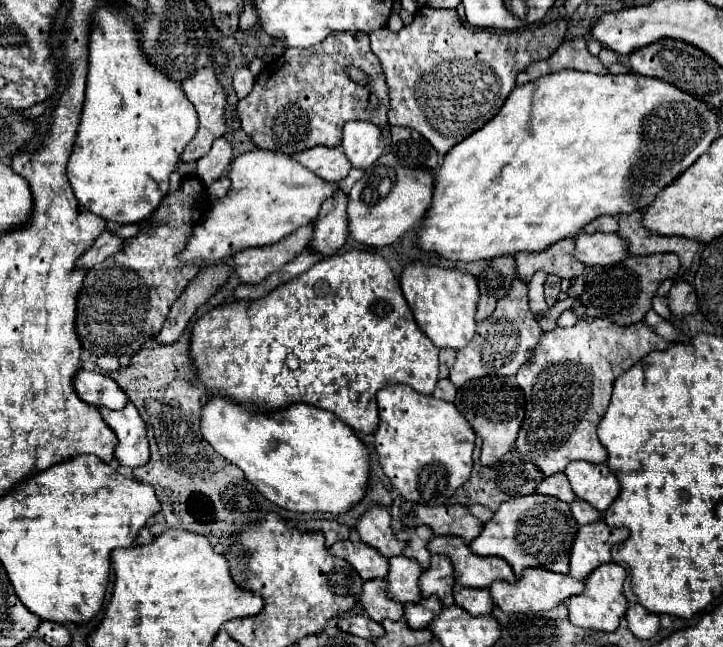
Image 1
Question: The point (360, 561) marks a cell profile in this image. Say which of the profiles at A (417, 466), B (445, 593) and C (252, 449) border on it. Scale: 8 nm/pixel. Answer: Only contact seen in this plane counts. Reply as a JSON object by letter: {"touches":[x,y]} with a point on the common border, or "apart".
{"A":"apart","B":"apart","C":"apart"}

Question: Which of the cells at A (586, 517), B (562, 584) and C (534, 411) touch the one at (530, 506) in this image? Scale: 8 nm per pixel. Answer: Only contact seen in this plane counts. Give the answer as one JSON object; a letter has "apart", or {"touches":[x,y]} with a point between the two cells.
{"A":{"touches":[572,515]},"B":{"touches":[543,569]},"C":"apart"}

